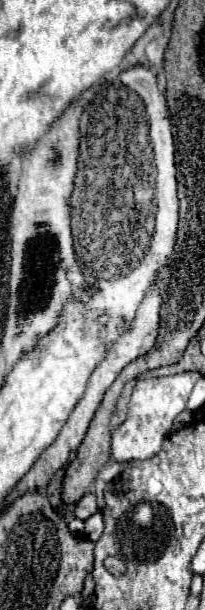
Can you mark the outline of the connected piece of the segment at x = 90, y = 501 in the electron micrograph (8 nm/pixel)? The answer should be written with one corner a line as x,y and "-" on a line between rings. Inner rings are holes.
87,492
79,502
77,502
77,508
75,508
75,516
81,518
81,520
87,520
91,514
97,512
97,496
93,492

